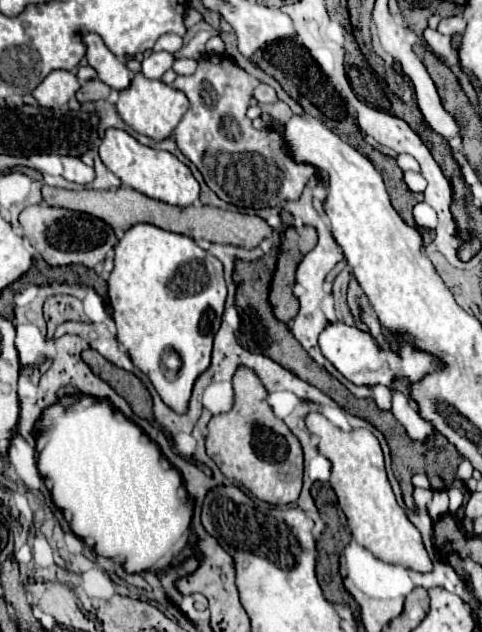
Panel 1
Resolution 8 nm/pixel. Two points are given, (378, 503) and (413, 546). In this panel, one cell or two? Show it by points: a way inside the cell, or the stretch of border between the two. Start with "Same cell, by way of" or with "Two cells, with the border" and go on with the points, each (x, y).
Same cell, by way of (392, 526)

